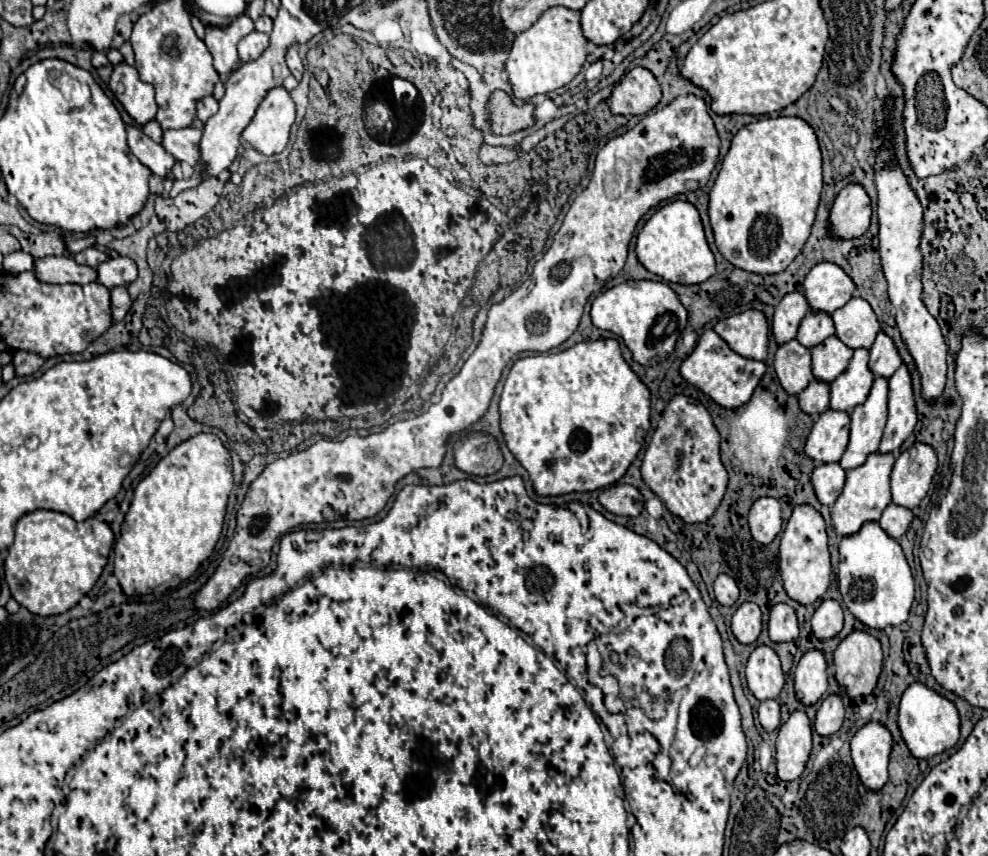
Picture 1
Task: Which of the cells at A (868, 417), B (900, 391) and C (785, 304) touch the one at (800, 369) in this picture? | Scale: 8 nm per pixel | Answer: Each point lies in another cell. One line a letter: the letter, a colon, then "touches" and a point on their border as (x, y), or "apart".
A: apart
B: apart
C: touches (787, 341)

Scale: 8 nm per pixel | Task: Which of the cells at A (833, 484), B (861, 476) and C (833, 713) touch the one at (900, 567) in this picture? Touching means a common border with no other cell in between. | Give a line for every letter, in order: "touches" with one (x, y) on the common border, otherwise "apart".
A: apart
B: touches (860, 527)
C: apart

